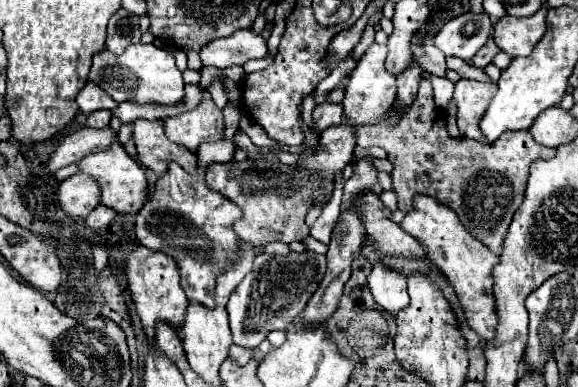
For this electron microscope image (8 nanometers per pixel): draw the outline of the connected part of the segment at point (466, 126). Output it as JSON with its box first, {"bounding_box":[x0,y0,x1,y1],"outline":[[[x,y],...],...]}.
{"bounding_box":[454,78,498,140],"outline":[[[460,78],[456,82],[454,100],[458,104],[458,128],[462,136],[482,140],[478,122],[484,116],[496,90],[498,86],[494,82],[478,82],[468,78]]]}

